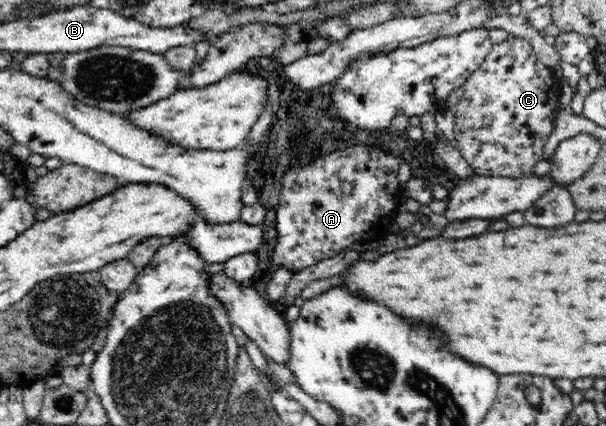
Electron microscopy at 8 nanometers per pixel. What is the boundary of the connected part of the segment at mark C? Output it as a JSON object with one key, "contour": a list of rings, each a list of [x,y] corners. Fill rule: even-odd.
{"contour":[[[508,33],[506,40],[493,44],[484,62],[461,86],[461,96],[452,109],[454,142],[451,145],[476,175],[520,178],[534,174],[532,166],[543,158],[544,146],[555,127],[555,118],[562,110],[559,104],[561,89],[561,78],[552,68],[538,61],[530,43]]]}

